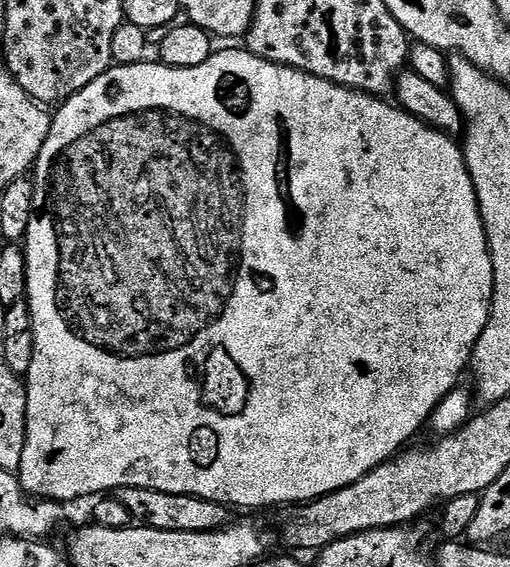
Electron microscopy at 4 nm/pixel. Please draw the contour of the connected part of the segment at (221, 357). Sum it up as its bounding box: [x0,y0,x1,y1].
[18,49,494,509]

